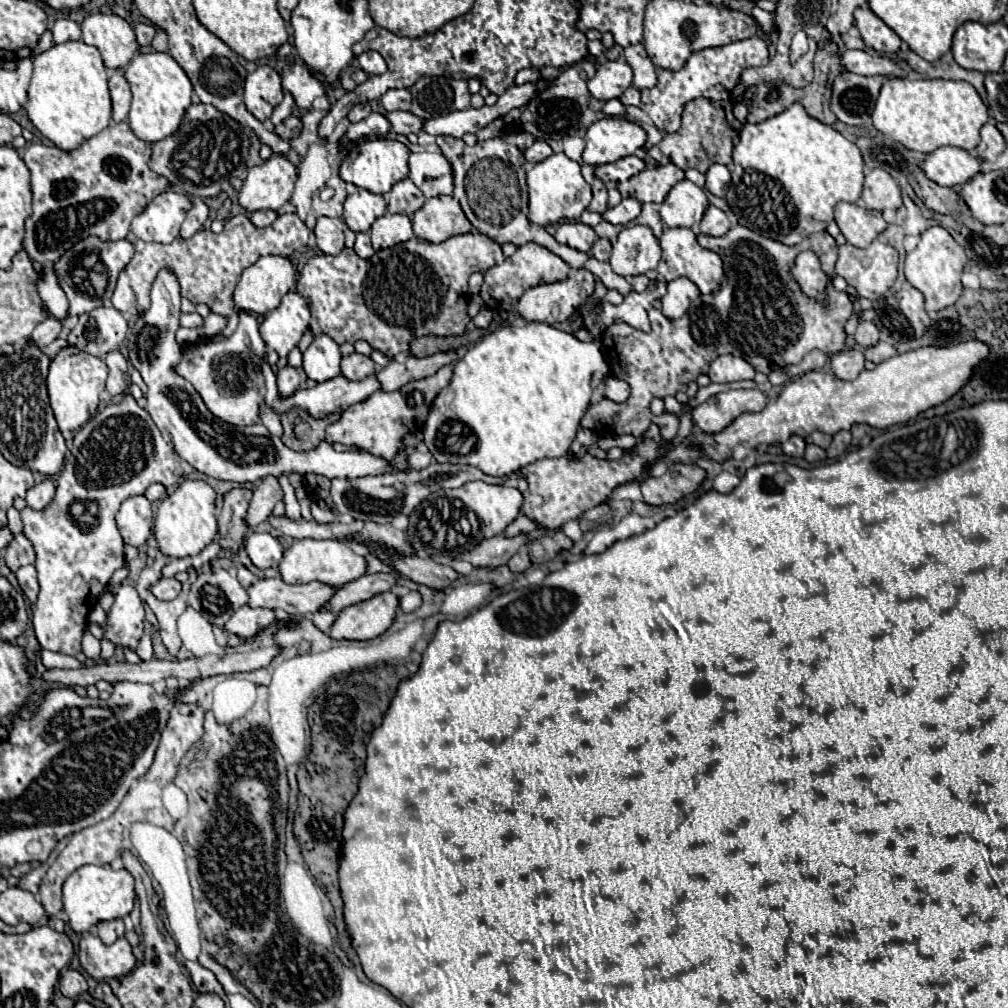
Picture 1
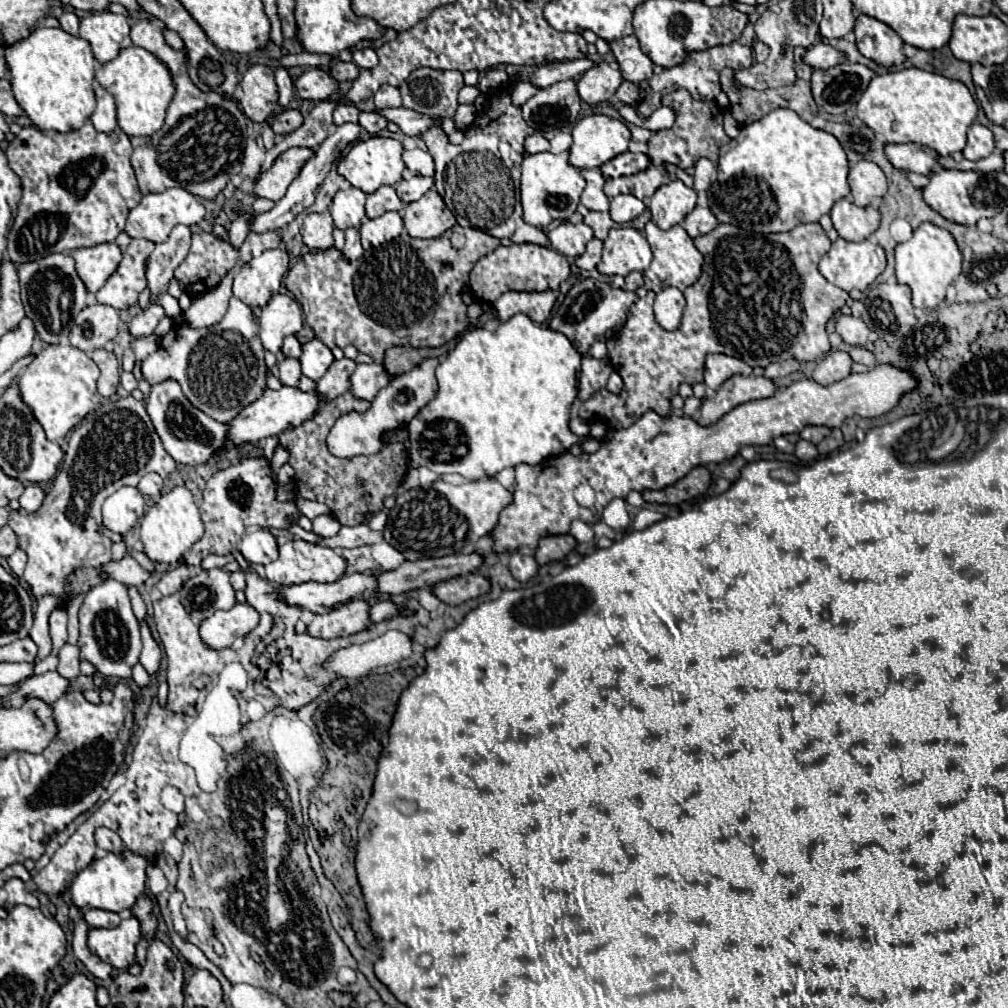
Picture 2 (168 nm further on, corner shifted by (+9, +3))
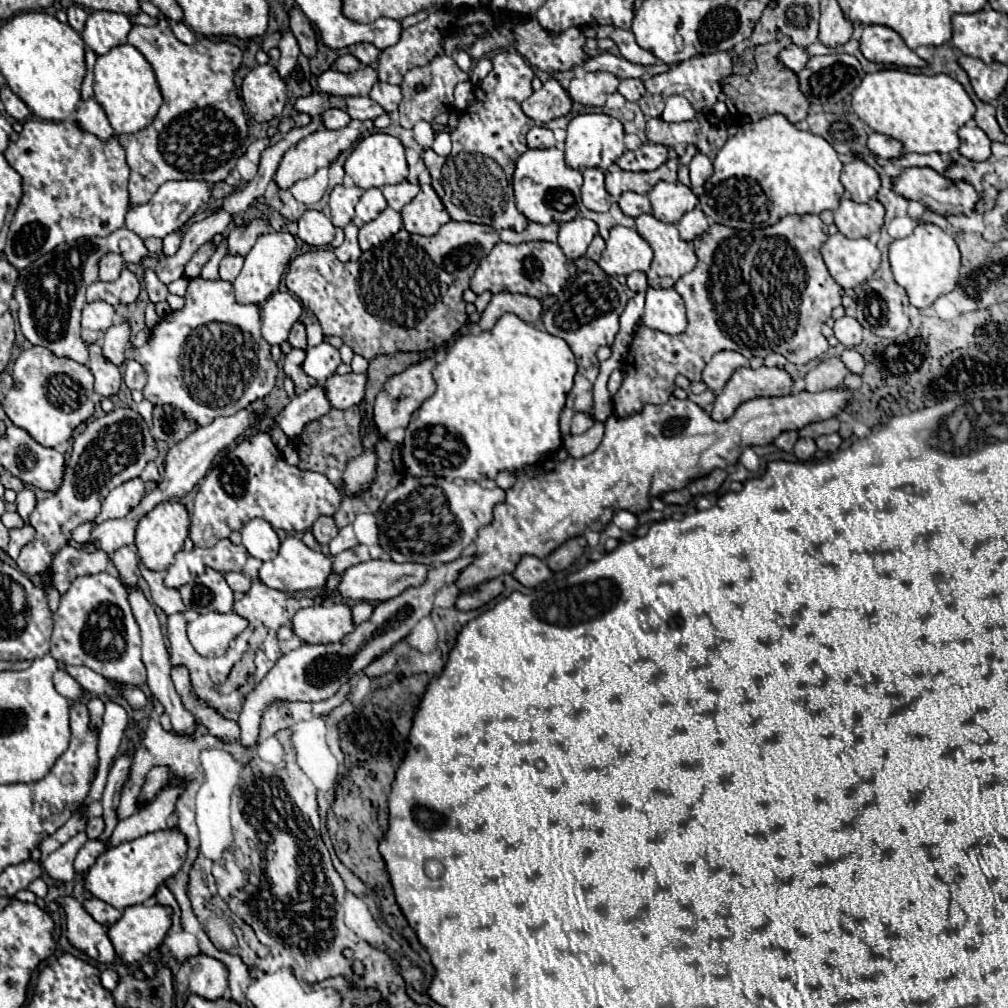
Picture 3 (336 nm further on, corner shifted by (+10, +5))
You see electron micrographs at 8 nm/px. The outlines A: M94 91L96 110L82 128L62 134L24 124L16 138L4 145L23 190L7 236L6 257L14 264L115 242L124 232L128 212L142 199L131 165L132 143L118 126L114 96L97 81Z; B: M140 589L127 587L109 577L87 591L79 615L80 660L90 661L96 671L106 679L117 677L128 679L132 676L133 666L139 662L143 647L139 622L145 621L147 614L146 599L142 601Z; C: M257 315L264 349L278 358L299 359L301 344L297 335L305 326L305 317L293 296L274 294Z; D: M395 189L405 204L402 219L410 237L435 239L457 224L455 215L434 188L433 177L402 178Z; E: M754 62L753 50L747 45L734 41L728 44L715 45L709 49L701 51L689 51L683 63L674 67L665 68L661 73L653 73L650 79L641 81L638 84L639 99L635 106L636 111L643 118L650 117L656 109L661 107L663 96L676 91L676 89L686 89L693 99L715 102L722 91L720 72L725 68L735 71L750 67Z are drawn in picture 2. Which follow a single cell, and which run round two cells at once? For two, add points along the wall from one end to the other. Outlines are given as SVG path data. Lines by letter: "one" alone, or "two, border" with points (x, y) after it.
A: two, border (91, 120), (93, 125), (100, 131), (112, 130), (118, 126)
B: two, border (128, 587), (127, 592), (130, 606), (138, 622)
C: two, border (296, 336), (289, 334), (283, 340), (280, 348), (282, 356)
D: two, border (433, 188), (430, 188), (416, 200), (405, 204)
E: one

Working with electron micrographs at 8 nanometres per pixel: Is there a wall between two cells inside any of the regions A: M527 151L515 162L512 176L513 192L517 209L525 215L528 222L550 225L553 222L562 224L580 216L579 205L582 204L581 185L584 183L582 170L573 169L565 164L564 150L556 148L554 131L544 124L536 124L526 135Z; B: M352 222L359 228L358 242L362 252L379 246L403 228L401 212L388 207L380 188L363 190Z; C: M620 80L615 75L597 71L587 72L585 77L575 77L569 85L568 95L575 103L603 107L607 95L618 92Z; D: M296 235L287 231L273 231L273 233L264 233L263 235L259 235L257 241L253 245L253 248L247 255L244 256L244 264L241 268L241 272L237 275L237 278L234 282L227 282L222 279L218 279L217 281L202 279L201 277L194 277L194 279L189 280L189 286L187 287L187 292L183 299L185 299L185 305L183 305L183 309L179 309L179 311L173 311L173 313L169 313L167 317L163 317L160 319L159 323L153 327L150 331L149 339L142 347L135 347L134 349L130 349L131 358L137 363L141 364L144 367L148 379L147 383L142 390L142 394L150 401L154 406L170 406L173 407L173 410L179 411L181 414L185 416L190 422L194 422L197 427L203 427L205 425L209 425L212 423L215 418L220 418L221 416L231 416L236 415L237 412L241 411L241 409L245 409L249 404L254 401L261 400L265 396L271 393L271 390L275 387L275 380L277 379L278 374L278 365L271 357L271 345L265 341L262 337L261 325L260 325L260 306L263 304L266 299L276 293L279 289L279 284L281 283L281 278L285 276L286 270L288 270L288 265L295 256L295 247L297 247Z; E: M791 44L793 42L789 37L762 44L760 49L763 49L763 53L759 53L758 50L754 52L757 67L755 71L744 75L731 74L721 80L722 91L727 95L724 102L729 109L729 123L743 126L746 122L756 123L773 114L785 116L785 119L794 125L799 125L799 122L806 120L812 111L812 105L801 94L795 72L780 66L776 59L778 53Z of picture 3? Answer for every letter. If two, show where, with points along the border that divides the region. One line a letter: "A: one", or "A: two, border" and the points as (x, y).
A: two, border (555, 147), (541, 148), (528, 148)
B: two, border (387, 205), (374, 218), (365, 222), (359, 228)
C: one
D: two, border (232, 282), (233, 294), (238, 302), (241, 304), (253, 303), (260, 305)
E: one

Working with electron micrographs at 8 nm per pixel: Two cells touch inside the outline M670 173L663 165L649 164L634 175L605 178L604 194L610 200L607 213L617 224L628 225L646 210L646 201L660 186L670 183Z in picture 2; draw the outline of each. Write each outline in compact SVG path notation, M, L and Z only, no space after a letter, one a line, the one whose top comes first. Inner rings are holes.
M649 164L647 169L634 175L605 178L603 190L608 198L619 194L629 194L640 200L648 201L660 186L671 181L670 173L664 164L659 166Z
M619 194L609 198L610 206L607 213L617 224L628 225L646 210L646 201L640 200L634 195Z

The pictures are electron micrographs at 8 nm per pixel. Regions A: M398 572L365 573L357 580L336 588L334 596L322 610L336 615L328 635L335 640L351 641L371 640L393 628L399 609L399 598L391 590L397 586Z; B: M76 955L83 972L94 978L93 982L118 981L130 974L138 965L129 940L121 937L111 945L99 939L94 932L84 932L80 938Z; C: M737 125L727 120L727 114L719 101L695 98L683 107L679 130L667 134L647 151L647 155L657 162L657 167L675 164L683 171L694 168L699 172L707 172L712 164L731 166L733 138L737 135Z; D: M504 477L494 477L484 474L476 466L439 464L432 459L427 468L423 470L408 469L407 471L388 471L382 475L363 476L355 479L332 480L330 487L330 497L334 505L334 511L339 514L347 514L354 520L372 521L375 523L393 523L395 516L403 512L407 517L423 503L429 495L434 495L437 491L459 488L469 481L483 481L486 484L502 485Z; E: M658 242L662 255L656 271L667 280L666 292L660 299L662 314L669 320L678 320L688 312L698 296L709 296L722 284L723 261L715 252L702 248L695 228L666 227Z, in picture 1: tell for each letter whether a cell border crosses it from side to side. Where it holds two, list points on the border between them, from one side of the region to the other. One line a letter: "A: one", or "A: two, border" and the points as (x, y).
A: two, border (390, 591), (376, 593), (368, 599), (346, 605), (336, 615)
B: one
C: one
D: one
E: two, border (667, 283), (672, 279), (683, 276), (702, 294)

